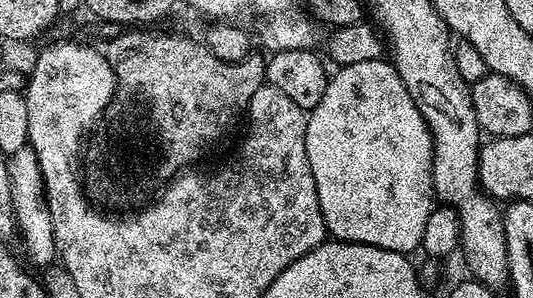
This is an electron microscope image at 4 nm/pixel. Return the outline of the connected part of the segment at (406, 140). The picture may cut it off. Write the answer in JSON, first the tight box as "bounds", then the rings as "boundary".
{"bounds":[305,59,437,254],"boundary":[[[386,59],[357,62],[336,72],[328,79],[321,102],[310,109],[305,130],[305,154],[309,154],[309,166],[317,182],[325,226],[336,240],[411,254],[422,245],[425,222],[429,222],[429,214],[437,204],[431,186],[435,138],[409,90],[405,90],[394,63]]]}

